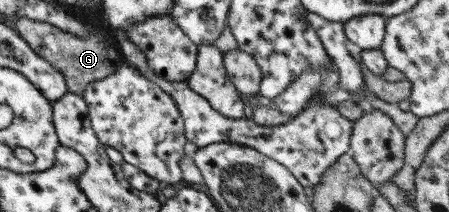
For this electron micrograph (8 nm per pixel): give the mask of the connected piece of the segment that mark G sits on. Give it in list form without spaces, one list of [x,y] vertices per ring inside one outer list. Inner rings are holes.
[[[19,19],[16,23],[16,31],[20,33],[20,37],[24,38],[24,41],[28,41],[28,45],[40,57],[64,74],[68,90],[80,96],[84,94],[90,83],[109,77],[125,64],[122,57],[118,55],[118,51],[112,51],[112,47],[104,45],[104,41],[100,41],[96,34],[80,37],[56,25],[28,19]]]

